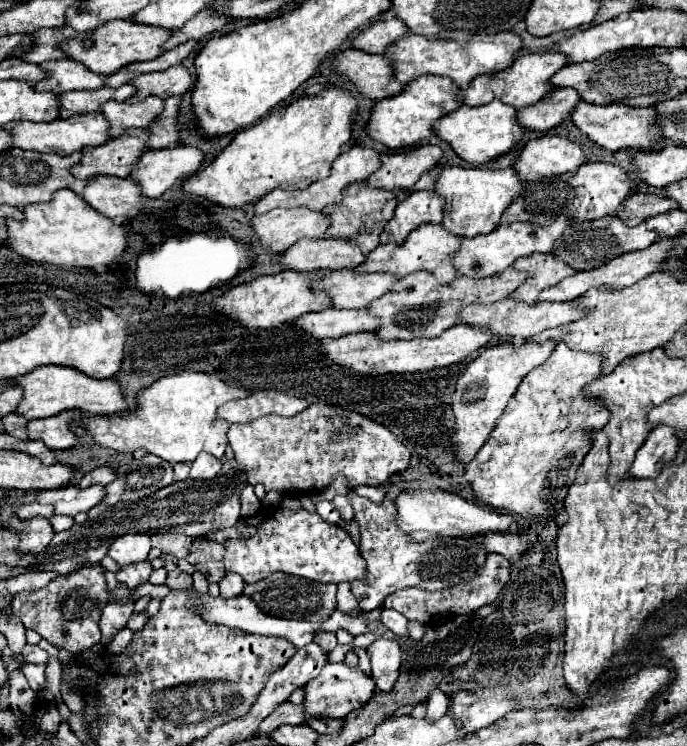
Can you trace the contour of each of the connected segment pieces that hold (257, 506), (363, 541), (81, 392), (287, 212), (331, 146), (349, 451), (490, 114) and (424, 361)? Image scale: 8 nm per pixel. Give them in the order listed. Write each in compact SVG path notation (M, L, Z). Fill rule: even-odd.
M246 485L240 495L241 516L250 517L262 508L261 501L257 498L252 485Z
M392 485L382 503L368 501L354 491L348 493L348 501L352 503L352 509L356 513L354 519L360 527L358 549L366 559L366 579L358 579L358 583L352 583L351 590L364 613L382 607L384 599L396 589L420 587L436 591L442 587L450 587L458 581L468 581L486 559L486 551L466 539L432 539L426 543L414 543L408 533L402 533L396 525L396 507L392 503L392 497L398 495L398 491L400 489Z
M44 365L44 367L36 367L34 371L30 371L26 375L16 377L14 381L24 391L22 403L18 405L18 409L14 413L26 417L28 421L52 417L52 415L58 415L68 409L90 411L92 415L114 415L114 413L120 413L126 409L126 401L120 393L120 385L114 379L92 379L70 367Z
M274 209L256 215L250 221L254 235L268 253L282 253L298 239L318 239L330 225L330 217L320 211L300 209Z
M336 87L324 89L316 97L302 97L284 109L276 107L268 117L238 131L232 143L216 159L212 159L212 163L198 169L192 177L188 177L182 183L182 189L186 193L204 197L220 207L242 207L246 203L256 203L276 187L286 191L306 189L314 181L328 177L334 159L342 153L342 147L350 141L354 113L356 113L356 99L348 91Z
M322 403L308 405L298 417L266 415L244 425L230 425L228 441L236 461L248 471L248 483L262 483L266 491L278 489L284 493L320 491L338 473L348 477L350 489L358 485L378 487L404 471L410 461L410 451L384 425Z
M492 101L482 107L466 107L460 105L452 113L444 115L434 123L434 135L446 141L458 157L462 157L470 165L484 165L504 153L508 153L516 143L520 143L524 129L514 121L516 109L502 103L502 101Z
M454 325L432 339L410 339L410 341L382 341L374 333L350 333L338 339L324 339L320 341L324 355L330 357L334 363L342 367L350 367L362 375L386 375L386 373L422 373L438 367L454 365L480 347L484 347L492 335L476 327L468 325Z

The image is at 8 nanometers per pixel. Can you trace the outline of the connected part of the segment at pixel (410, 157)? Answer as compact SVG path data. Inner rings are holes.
M422 145L394 155L380 155L382 167L366 179L366 185L388 191L392 191L392 187L408 189L422 173L432 169L440 157L442 149L438 145Z

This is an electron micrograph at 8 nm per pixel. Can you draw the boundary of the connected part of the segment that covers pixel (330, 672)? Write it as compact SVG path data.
M326 663L316 679L304 687L304 721L310 717L334 717L344 719L350 711L362 707L370 695L374 695L374 679L366 677L360 669L348 667L346 663Z

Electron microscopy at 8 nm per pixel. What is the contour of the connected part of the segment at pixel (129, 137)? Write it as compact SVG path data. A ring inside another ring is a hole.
M130 129L120 137L110 139L110 143L104 143L102 147L86 147L80 163L70 167L70 173L76 179L88 179L94 175L128 177L134 163L146 151L146 141L146 129Z

